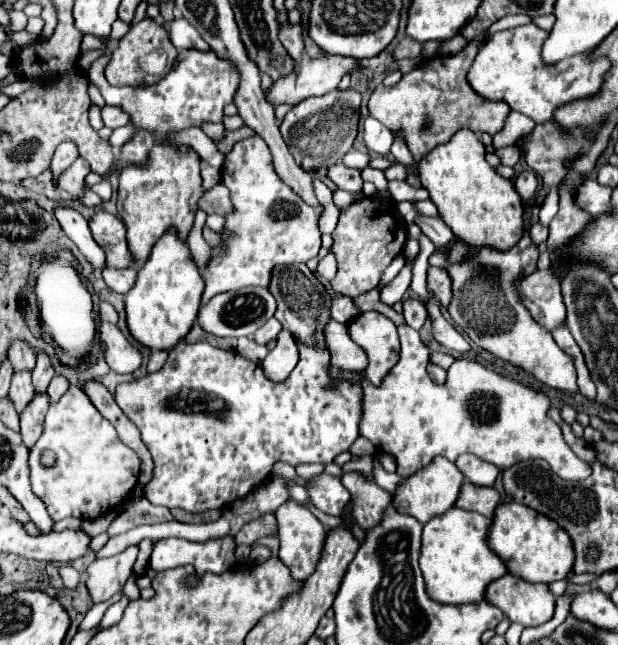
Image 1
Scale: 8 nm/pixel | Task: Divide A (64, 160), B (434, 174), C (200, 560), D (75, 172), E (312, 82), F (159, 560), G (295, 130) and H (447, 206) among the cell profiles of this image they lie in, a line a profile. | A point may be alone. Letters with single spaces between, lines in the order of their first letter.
A
B H
C F
D
E
G

